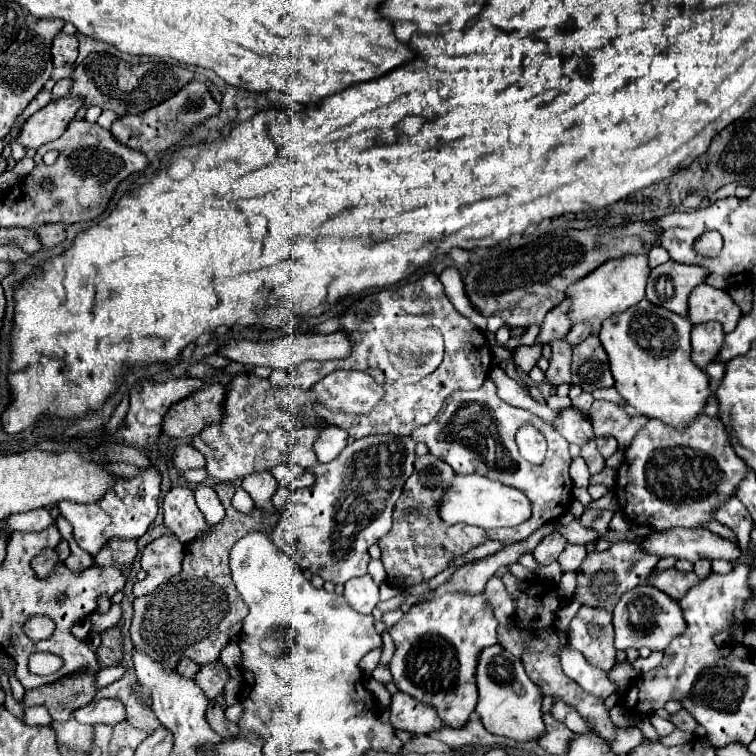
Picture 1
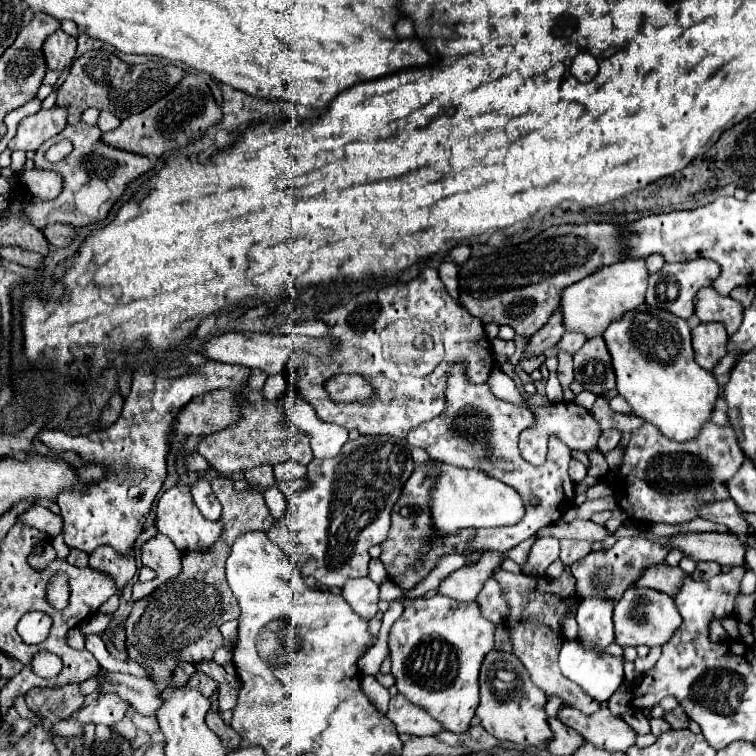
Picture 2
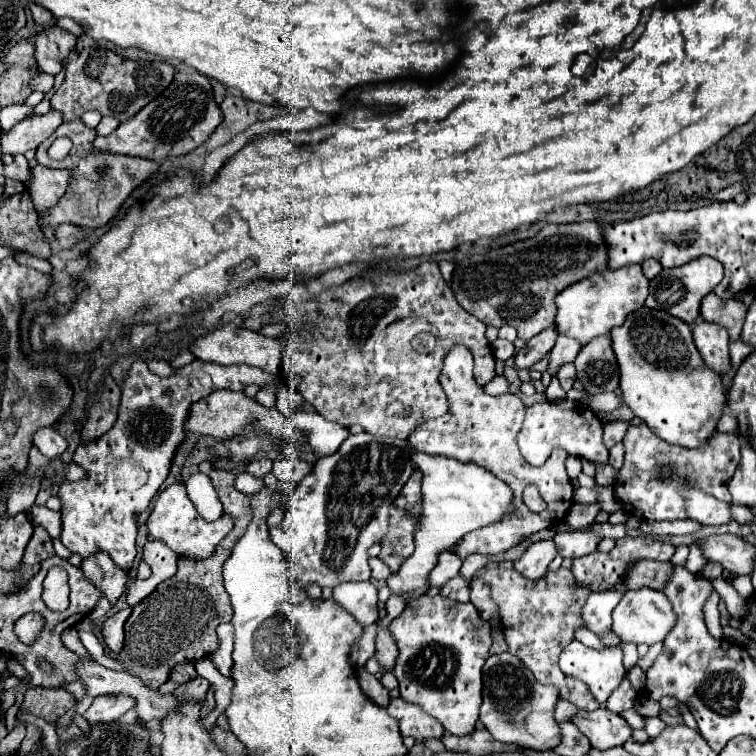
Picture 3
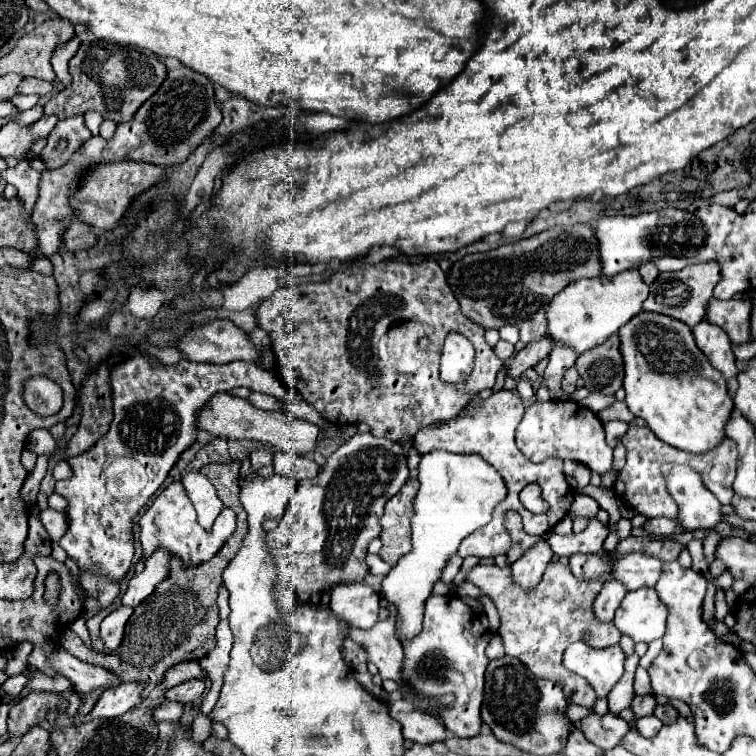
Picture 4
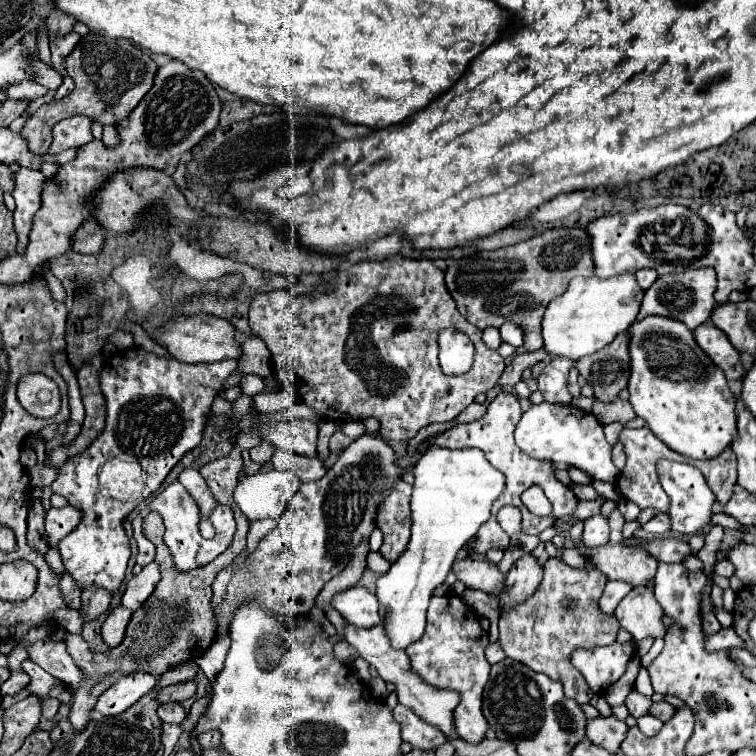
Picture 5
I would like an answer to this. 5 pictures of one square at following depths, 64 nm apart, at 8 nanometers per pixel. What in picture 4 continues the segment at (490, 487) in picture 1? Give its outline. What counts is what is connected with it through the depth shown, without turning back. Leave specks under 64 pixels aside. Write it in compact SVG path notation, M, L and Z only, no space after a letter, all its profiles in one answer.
M440 450L422 454L418 480L420 490L414 500L412 516L412 552L402 556L382 582L382 596L398 608L396 636L400 640L412 638L420 632L424 600L430 596L434 582L440 578L448 556L456 554L456 548L468 534L492 520L494 508L508 494L500 474L480 456L460 456Z

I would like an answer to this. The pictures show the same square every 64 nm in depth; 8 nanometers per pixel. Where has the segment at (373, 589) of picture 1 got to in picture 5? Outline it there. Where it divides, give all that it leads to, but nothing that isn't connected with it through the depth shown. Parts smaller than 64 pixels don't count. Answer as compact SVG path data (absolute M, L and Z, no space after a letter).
M352 586L348 590L334 594L332 608L338 610L344 616L344 620L348 620L354 626L372 628L382 622L376 594L372 594L368 588L362 586Z

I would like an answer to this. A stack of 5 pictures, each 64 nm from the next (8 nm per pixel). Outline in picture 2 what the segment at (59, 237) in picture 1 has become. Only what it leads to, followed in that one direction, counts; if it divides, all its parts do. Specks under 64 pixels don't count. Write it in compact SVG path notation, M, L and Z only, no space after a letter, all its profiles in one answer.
M50 224L46 228L42 228L46 240L50 242L50 246L68 246L72 242L74 236L74 228L70 224Z

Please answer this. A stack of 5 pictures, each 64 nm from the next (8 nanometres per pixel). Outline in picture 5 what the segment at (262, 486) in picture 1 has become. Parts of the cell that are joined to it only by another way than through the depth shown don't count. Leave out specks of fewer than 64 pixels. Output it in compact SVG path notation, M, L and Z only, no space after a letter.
M260 442L258 446L254 446L252 450L250 450L250 458L256 462L256 464L266 464L266 462L270 462L270 458L272 458L272 454L274 454L274 448L272 448L272 444L266 444L266 442Z

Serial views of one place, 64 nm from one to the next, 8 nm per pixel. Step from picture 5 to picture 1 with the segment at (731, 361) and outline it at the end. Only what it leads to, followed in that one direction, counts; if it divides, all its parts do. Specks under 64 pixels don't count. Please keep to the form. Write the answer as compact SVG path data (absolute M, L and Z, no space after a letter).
M704 322L692 328L692 362L698 368L706 368L720 352L724 332L716 322Z

